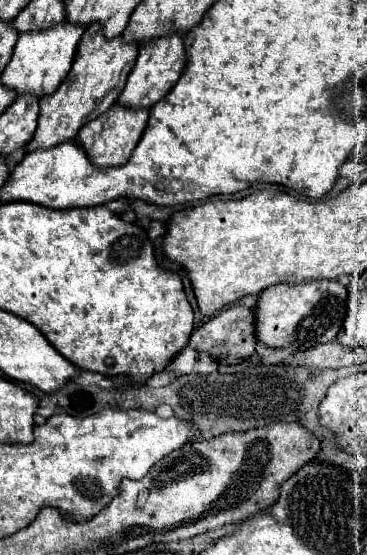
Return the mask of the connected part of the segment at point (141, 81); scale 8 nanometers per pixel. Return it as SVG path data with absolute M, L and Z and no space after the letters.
M172 33L140 47L140 55L132 73L128 75L126 87L122 89L118 103L130 109L150 109L158 99L162 99L178 81L184 69L184 33Z

